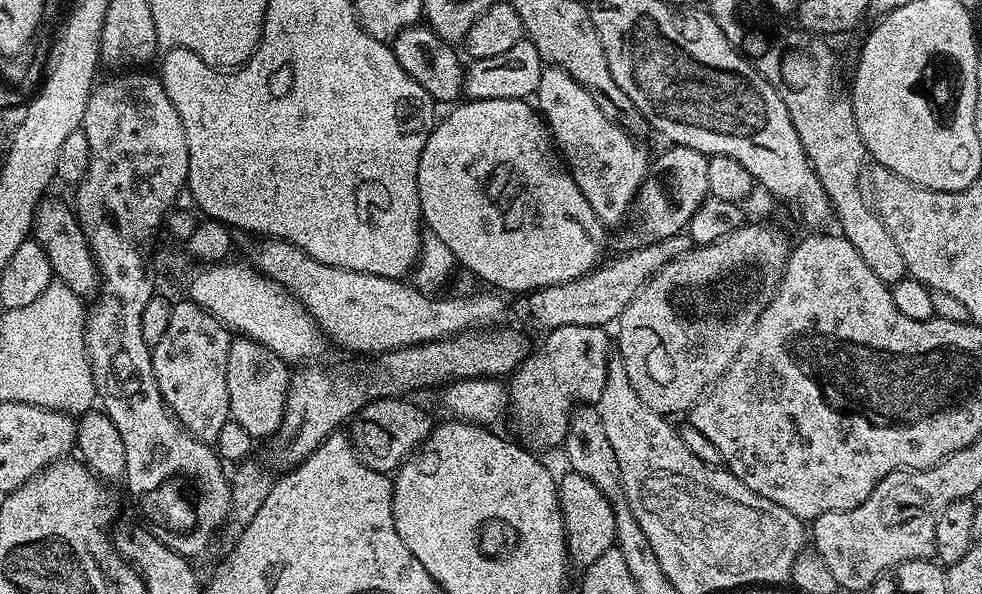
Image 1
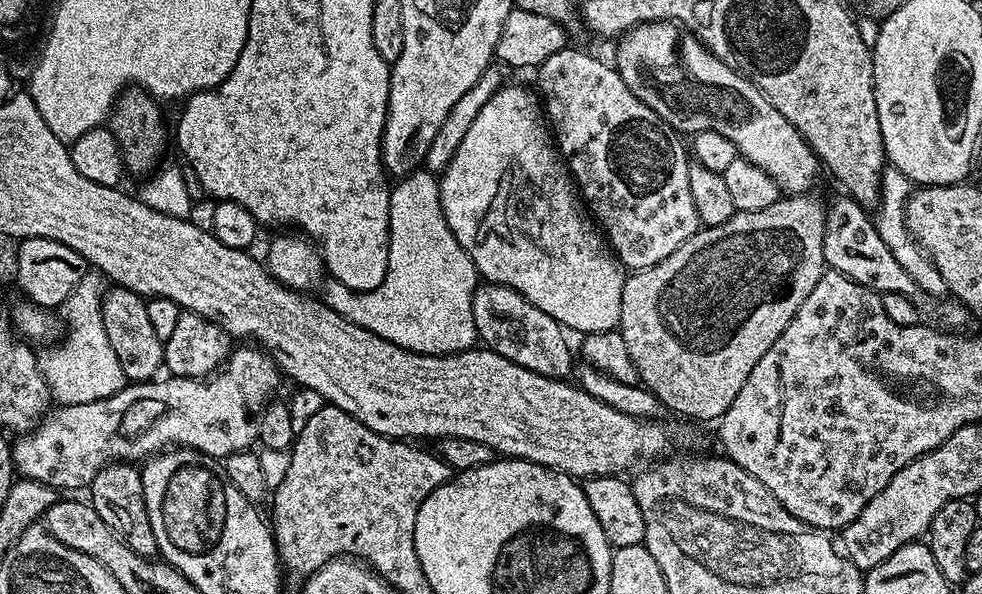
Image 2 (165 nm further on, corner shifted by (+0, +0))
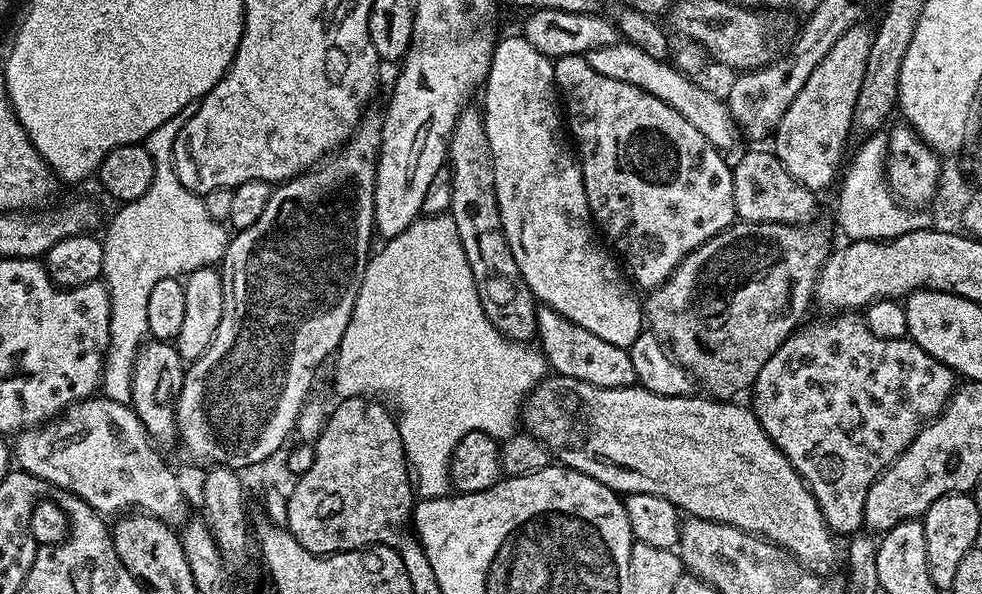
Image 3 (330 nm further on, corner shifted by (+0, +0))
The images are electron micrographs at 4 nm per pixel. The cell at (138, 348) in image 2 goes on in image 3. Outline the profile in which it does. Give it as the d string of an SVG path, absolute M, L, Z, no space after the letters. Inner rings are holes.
M149 339L141 344L132 371L132 398L130 407L146 426L148 435L163 446L177 439L176 399L180 396L186 362L178 354L175 343Z

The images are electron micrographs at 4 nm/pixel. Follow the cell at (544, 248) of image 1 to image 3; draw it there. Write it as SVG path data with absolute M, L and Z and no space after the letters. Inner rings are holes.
M523 35L508 36L501 44L499 41L492 49L492 64L488 68L488 79L482 85L483 92L484 108L482 107L482 115L492 169L492 191L496 194L496 209L500 211L500 221L504 227L506 242L510 242L510 254L514 254L514 262L518 262L518 270L522 270L522 278L526 282L526 286L530 286L532 295L541 305L553 308L578 326L586 326L586 330L590 330L590 334L598 334L598 338L606 338L606 342L614 342L614 346L619 348L631 348L632 343L638 339L646 324L642 300L641 297L636 297L638 295L637 289L630 283L629 277L626 275L625 269L618 263L617 257L598 239L598 229L592 219L592 211L586 198L586 186L582 178L580 162L569 137L566 135L562 108L558 103L555 63L549 57L542 55L534 46L530 46L530 42L524 39Z

